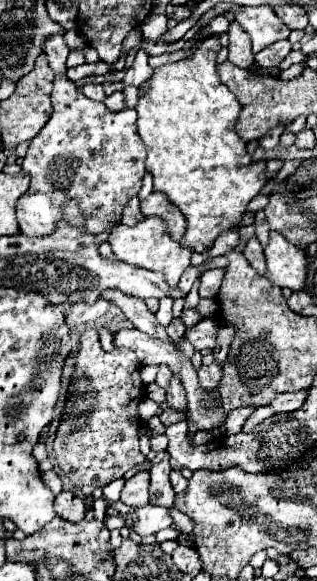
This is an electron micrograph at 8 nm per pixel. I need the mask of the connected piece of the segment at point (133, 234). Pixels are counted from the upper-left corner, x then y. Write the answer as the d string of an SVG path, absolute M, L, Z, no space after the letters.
M144 217L134 227L128 227L124 223L116 225L110 231L108 243L110 243L114 255L120 261L126 261L130 265L136 265L136 267L142 267L142 269L148 269L148 271L162 273L164 279L166 279L166 283L168 285L174 285L174 287L178 285L178 279L184 273L184 269L190 265L192 251L186 249L186 247L182 247L180 243L172 241L168 237L168 233L166 233L166 229L164 229L162 219L158 219L158 217Z

